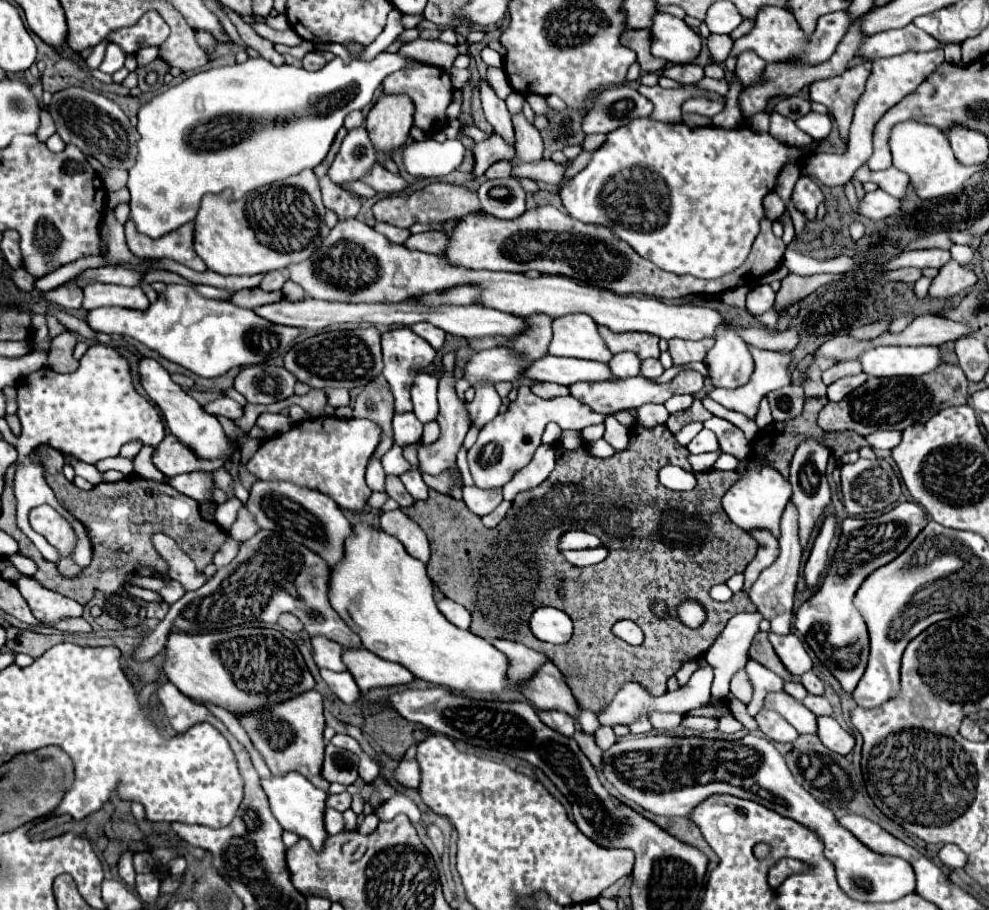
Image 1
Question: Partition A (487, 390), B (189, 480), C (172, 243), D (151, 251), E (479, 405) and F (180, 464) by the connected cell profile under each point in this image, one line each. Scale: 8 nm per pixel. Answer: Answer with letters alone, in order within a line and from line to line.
A E
B
C D
F

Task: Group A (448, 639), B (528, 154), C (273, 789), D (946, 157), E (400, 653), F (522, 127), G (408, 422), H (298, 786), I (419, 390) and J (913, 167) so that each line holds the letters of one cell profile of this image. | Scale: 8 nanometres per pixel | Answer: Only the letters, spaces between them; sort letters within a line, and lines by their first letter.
A E
B F
C H
D J
G
I

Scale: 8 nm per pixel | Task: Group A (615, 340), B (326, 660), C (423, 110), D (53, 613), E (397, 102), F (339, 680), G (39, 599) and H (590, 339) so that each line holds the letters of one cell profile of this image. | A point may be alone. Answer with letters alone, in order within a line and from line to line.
A
B
C
D G
E
F
H

